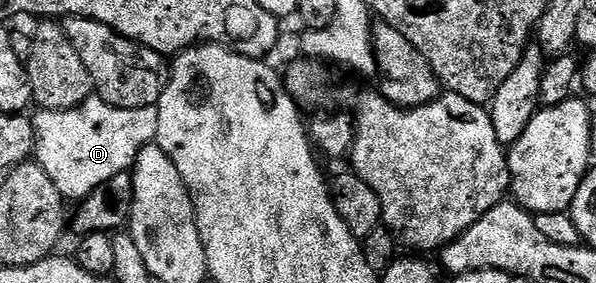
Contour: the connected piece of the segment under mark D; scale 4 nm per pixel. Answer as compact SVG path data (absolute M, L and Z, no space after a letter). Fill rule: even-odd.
M91 95L84 100L79 107L72 110L44 110L40 109L36 111L36 115L31 116L31 123L33 125L34 138L35 138L35 160L39 165L48 173L48 177L52 178L52 183L56 187L57 191L61 193L63 200L80 201L88 193L92 193L93 189L99 188L100 185L108 182L114 176L125 174L134 164L138 158L139 153L150 144L153 144L159 133L159 109L157 106L145 106L143 109L120 109L118 106L110 106L107 102L103 101L97 95Z

